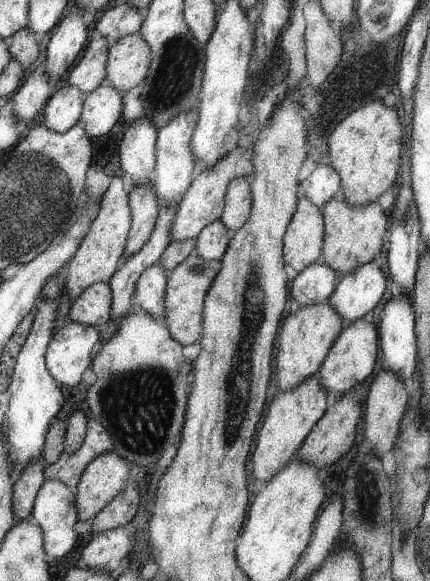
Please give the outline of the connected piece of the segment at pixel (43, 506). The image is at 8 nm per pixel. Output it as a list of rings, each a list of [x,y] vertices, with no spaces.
[[[47,479],[37,493],[31,515],[34,521],[38,522],[43,529],[46,550],[48,555],[53,558],[66,555],[70,549],[74,549],[74,545],[78,541],[78,535],[74,531],[76,506],[74,505],[74,493],[68,489],[63,481]]]

